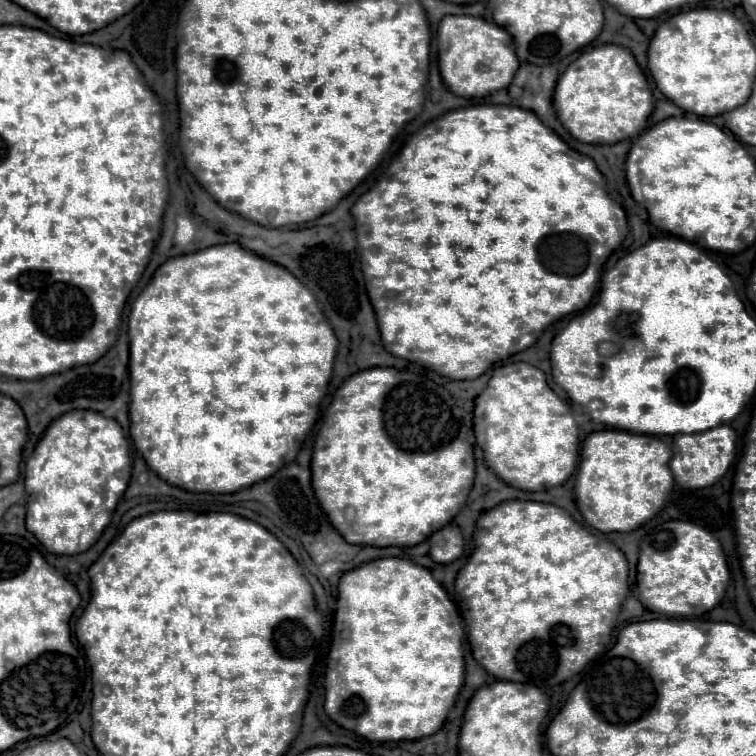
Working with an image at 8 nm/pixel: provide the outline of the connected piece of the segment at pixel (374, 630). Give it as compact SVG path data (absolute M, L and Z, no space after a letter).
M387 557L387 559L375 559L369 563L363 563L361 567L347 571L341 581L339 581L339 597L337 597L337 607L334 615L334 625L332 630L331 647L327 659L325 672L325 713L343 729L355 731L357 735L369 739L369 741L415 741L427 735L433 735L435 731L441 729L449 709L455 703L455 697L463 685L465 677L465 661L463 658L462 642L465 639L465 627L463 619L454 604L445 593L445 589L433 579L431 571L415 565L413 561L407 559L397 559L397 557Z

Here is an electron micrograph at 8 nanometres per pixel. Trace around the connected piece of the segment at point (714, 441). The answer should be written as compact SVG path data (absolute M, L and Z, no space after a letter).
M719 425L719 429L709 429L707 433L693 433L693 435L677 435L673 443L673 459L669 463L675 481L685 489L701 489L713 485L719 477L725 475L733 461L733 431L727 425Z

